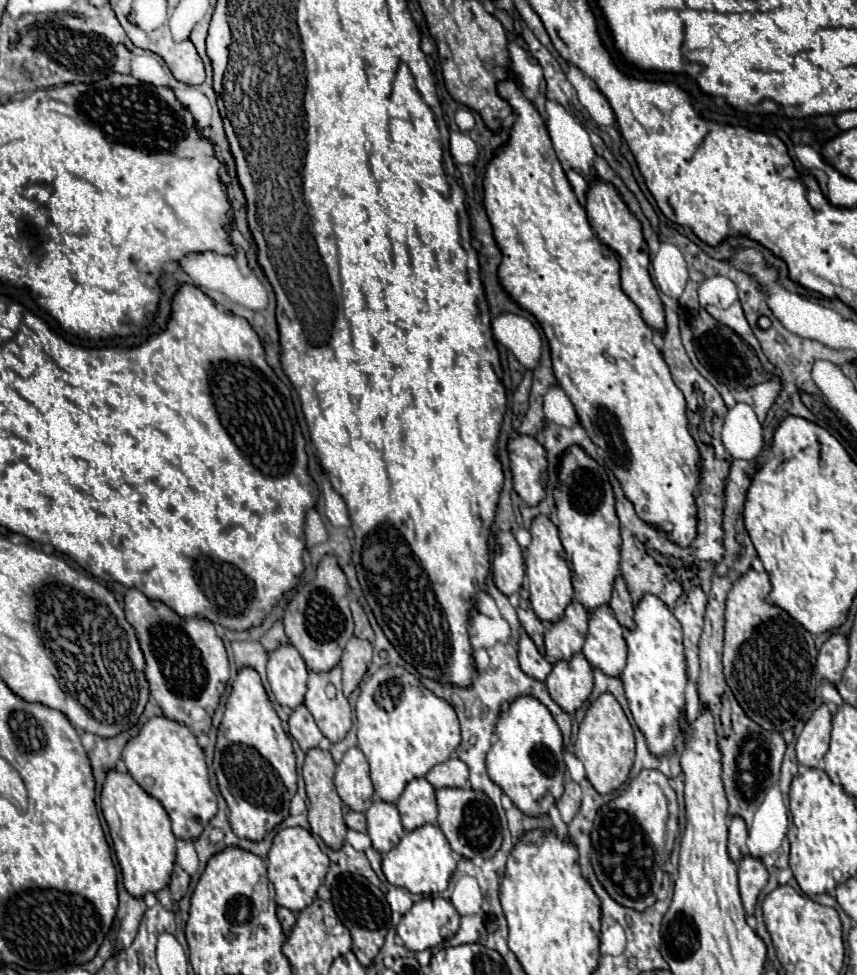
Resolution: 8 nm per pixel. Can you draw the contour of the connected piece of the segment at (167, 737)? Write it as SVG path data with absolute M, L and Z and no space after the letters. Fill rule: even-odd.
M166 716L150 718L138 736L134 736L122 754L122 760L146 794L156 798L172 820L172 830L180 840L196 840L208 822L216 816L218 804L210 788L206 758L196 736L176 720Z

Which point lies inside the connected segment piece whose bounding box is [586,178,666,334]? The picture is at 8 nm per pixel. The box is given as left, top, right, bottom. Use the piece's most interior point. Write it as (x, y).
(616, 227)

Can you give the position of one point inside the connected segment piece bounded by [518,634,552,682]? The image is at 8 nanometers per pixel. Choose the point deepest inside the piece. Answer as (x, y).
(532, 662)

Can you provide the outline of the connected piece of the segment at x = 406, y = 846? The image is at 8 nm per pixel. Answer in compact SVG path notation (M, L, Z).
M426 824L422 828L406 832L400 844L392 848L388 854L384 854L382 870L390 884L406 888L412 894L422 894L422 896L442 894L448 888L448 882L456 870L456 854L452 852L442 830L434 824Z

